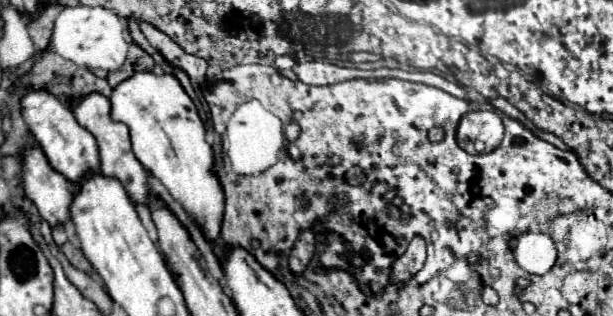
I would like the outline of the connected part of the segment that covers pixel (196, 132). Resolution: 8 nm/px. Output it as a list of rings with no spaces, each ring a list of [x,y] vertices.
[[[135,73],[113,89],[111,117],[129,127],[133,153],[143,167],[149,169],[187,215],[205,229],[205,237],[217,241],[223,217],[223,191],[211,173],[213,149],[205,141],[205,127],[179,81],[165,73]]]

